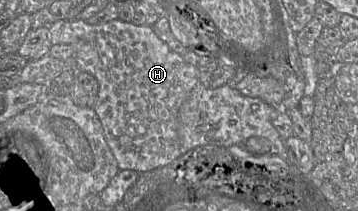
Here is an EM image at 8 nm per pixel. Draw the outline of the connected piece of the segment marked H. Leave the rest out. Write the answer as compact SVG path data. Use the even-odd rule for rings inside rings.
M120 19L98 25L90 25L84 20L56 20L49 28L49 36L52 45L71 45L78 70L90 73L97 79L99 92L94 110L120 170L130 169L143 173L168 165L181 156L178 114L199 82L200 70L172 51L155 34L152 26L138 26Z

